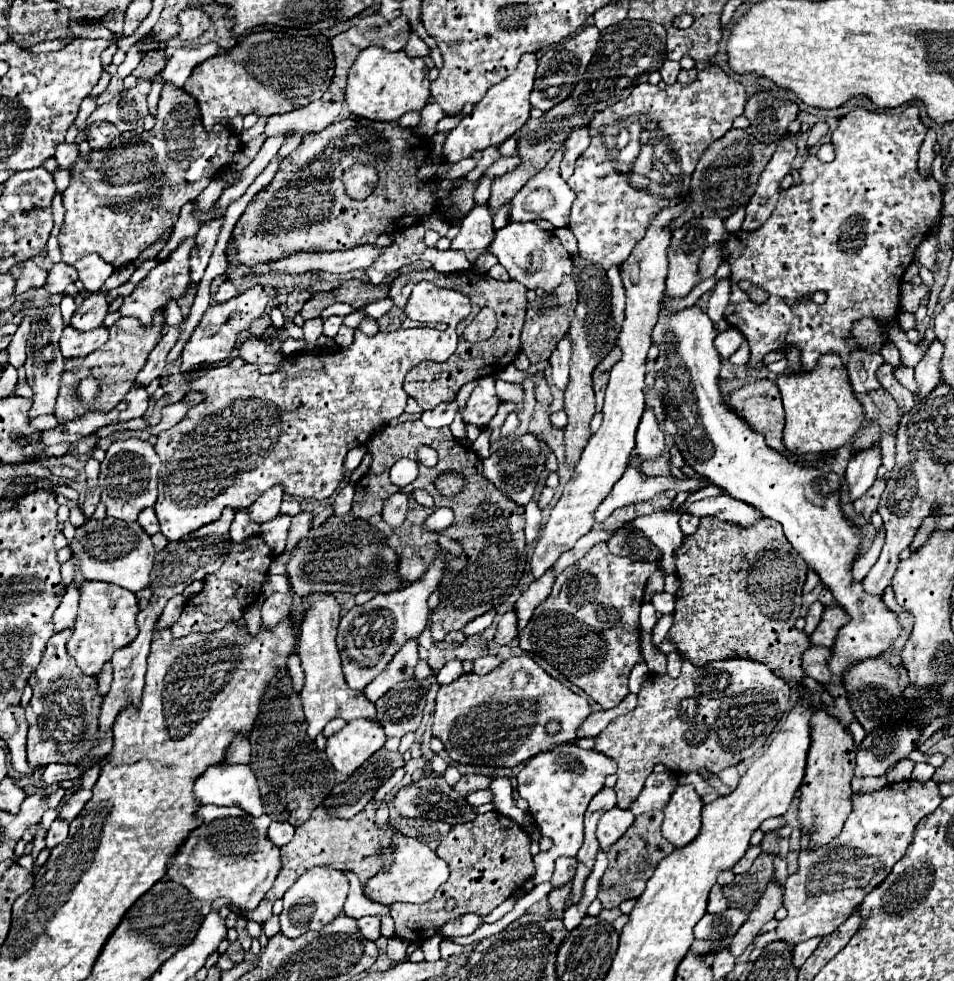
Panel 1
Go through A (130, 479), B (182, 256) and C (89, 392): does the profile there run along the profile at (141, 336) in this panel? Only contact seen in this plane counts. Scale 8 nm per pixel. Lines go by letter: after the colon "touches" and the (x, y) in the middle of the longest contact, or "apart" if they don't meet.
A: apart
B: touches (140, 321)
C: touches (80, 381)

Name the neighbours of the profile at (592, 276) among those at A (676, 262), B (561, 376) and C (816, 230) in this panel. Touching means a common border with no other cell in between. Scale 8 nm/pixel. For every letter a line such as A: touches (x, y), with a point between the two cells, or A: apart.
A: apart
B: touches (569, 361)
C: apart

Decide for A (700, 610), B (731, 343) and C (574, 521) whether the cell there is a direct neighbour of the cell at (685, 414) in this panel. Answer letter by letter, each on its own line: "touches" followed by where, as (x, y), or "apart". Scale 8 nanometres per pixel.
A: touches (787, 539)
B: touches (717, 349)
C: touches (655, 324)

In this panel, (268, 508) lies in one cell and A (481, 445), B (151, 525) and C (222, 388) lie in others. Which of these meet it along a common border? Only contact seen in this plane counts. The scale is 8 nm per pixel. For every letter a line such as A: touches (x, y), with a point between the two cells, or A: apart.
A: apart
B: apart
C: touches (265, 491)

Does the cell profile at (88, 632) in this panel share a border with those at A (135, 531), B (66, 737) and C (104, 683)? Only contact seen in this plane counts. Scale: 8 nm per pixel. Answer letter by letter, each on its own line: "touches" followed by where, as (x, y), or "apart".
A: touches (112, 584)
B: touches (75, 660)
C: touches (103, 668)

